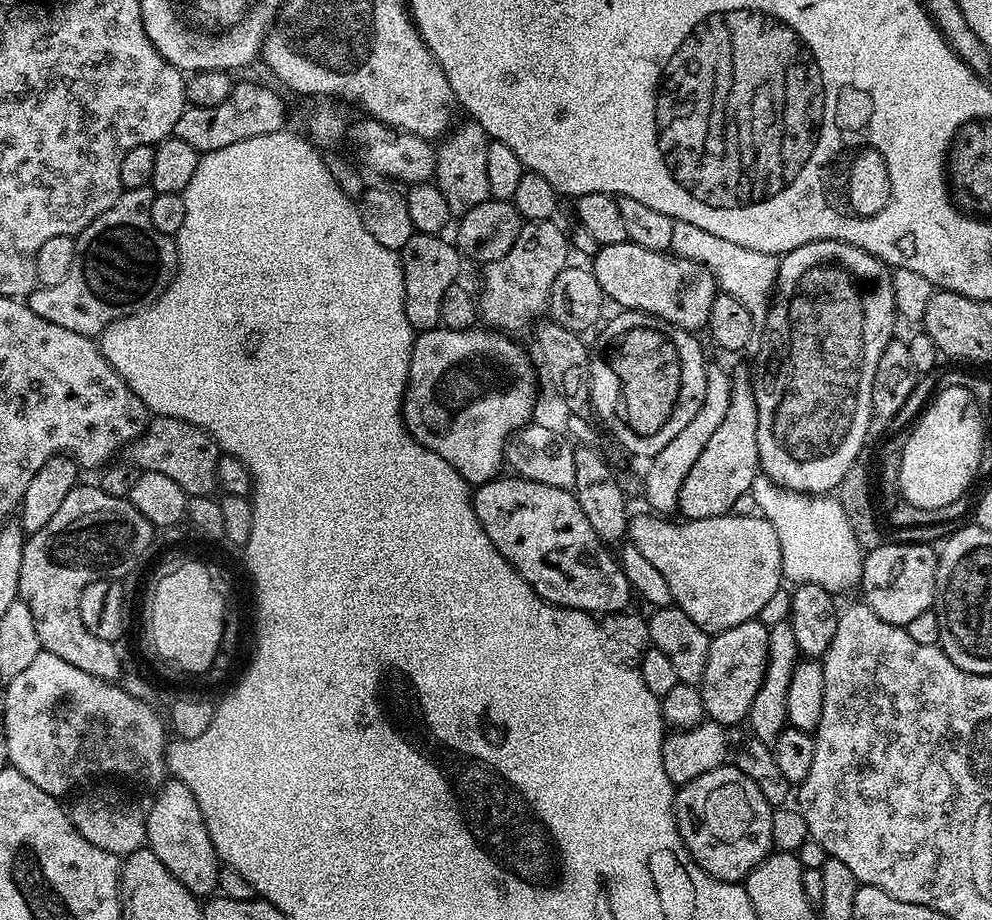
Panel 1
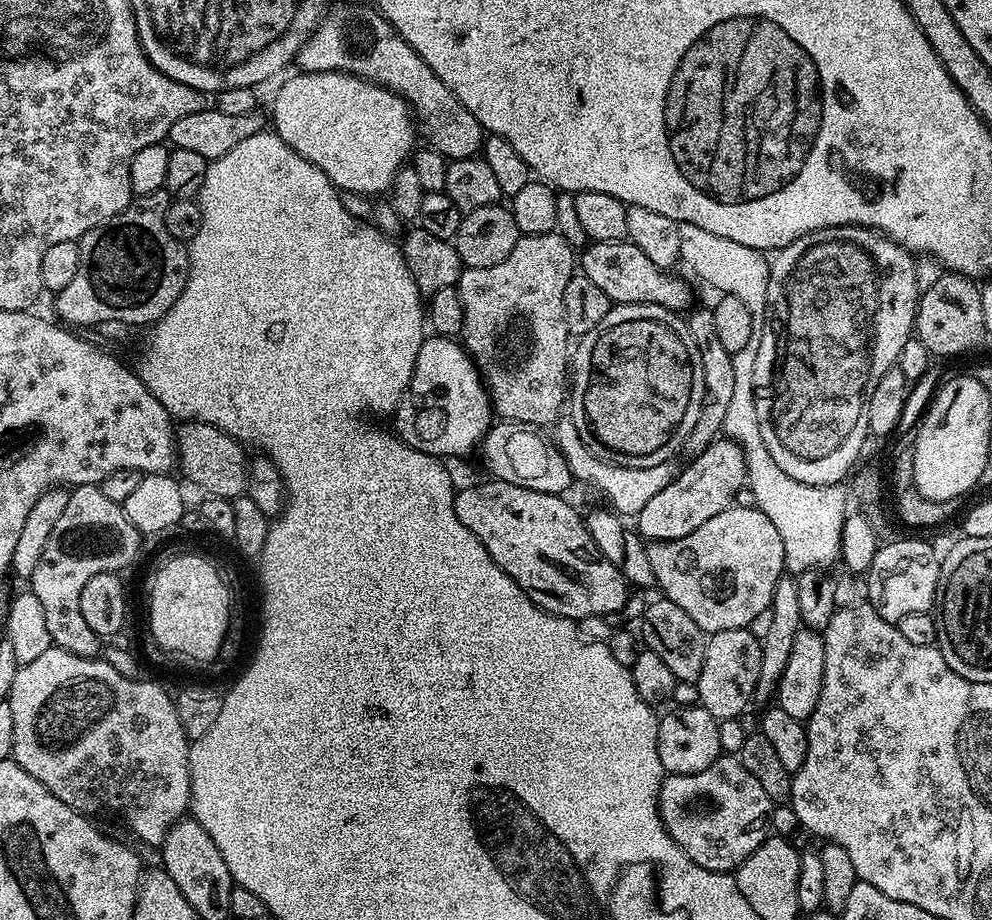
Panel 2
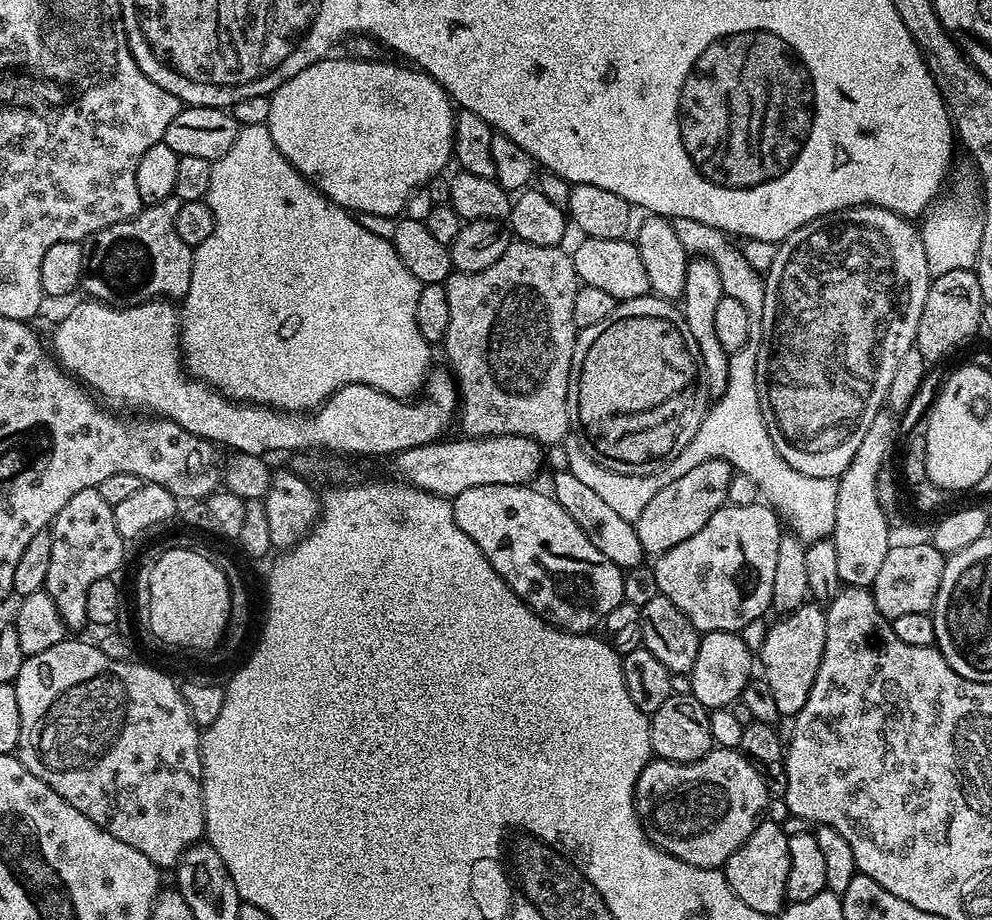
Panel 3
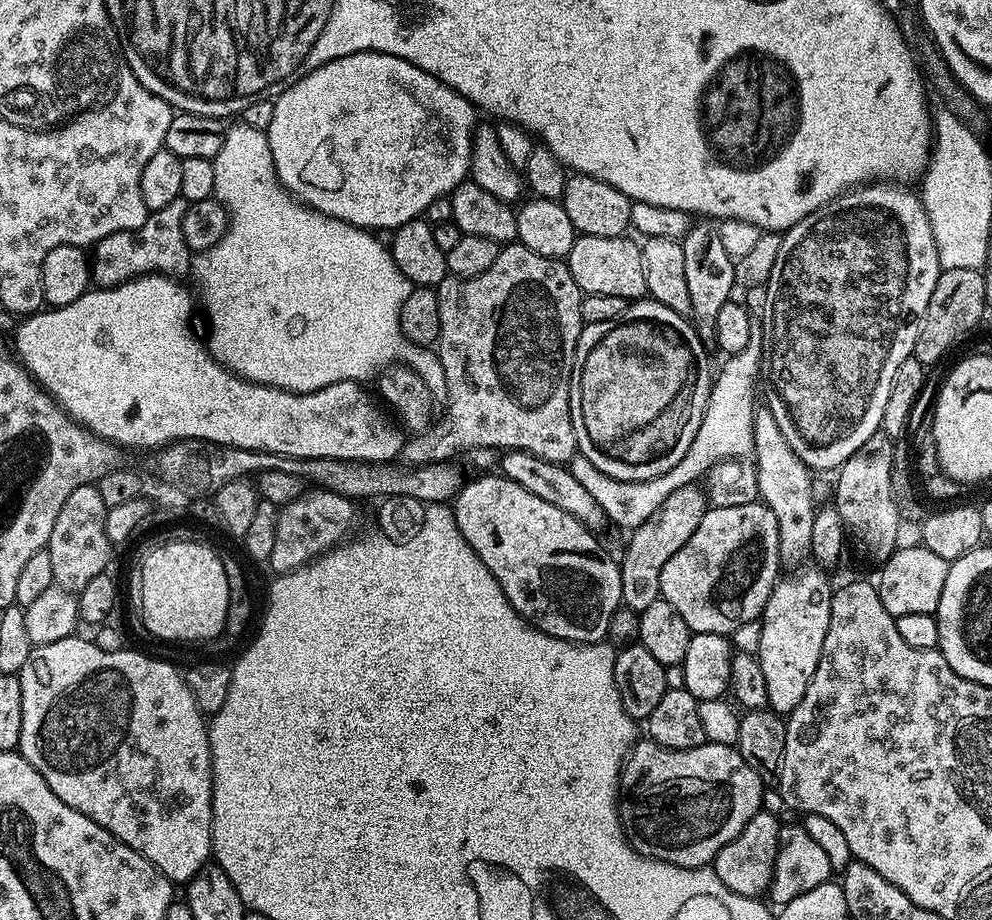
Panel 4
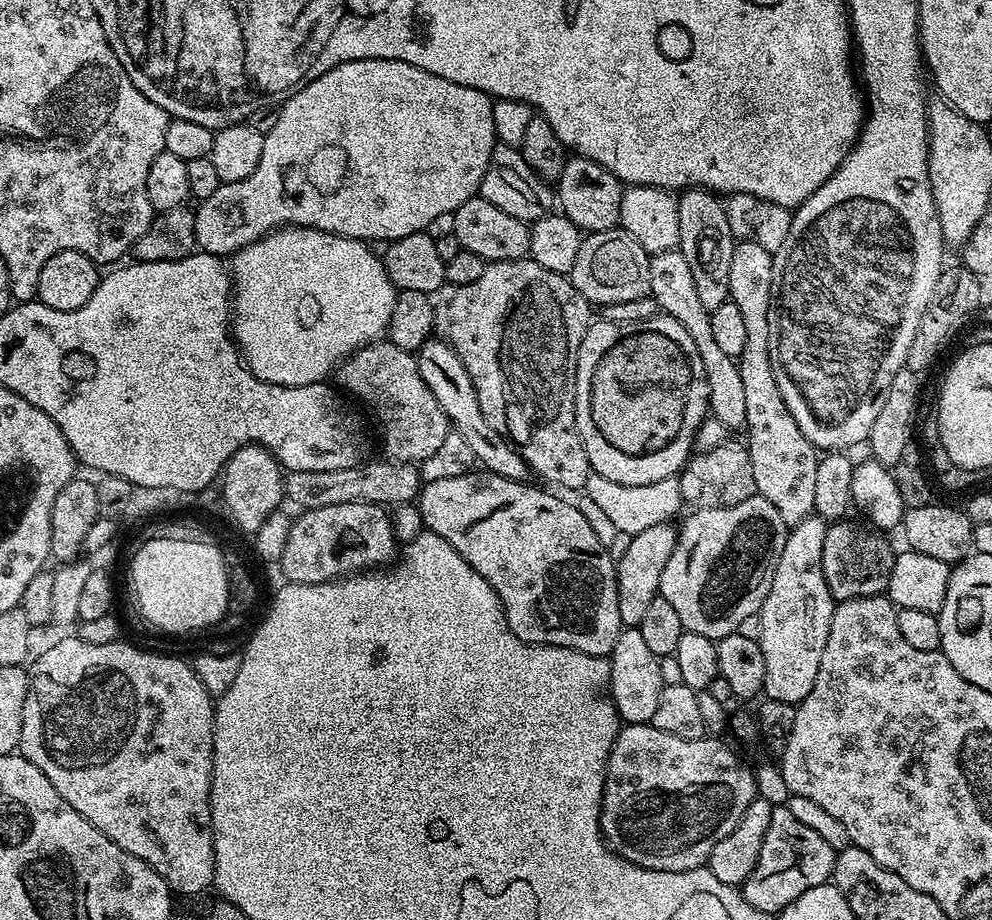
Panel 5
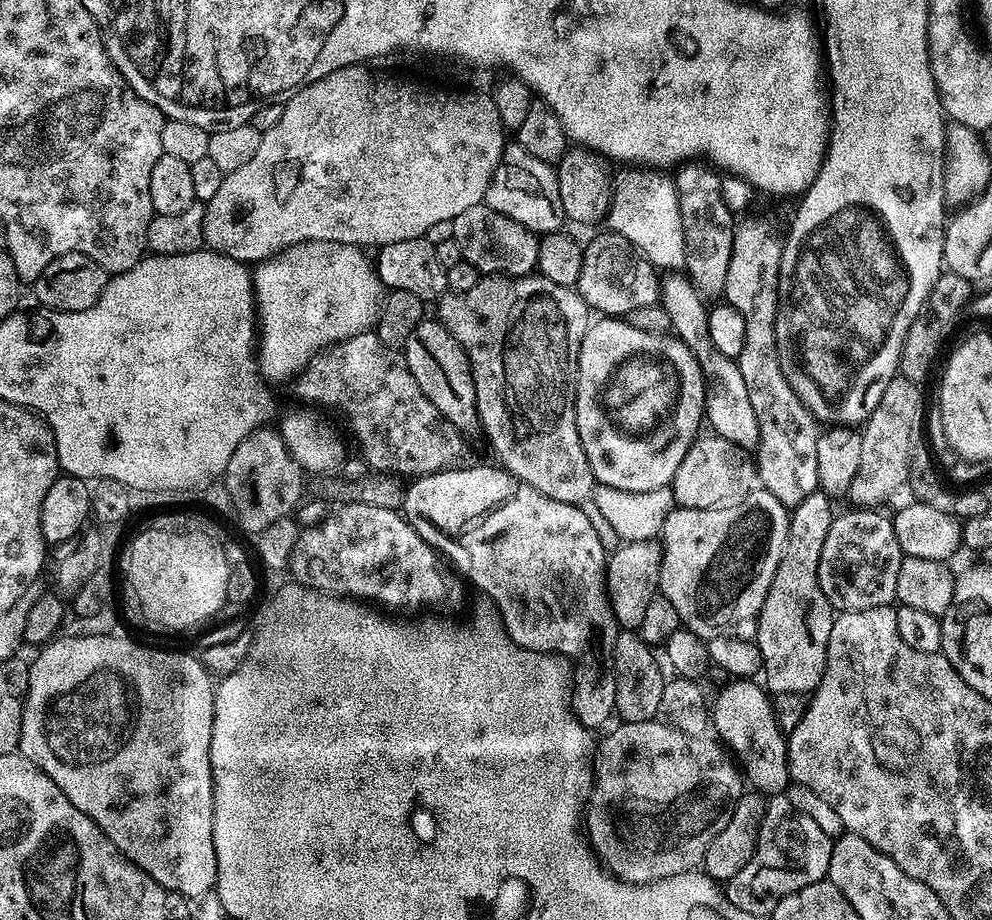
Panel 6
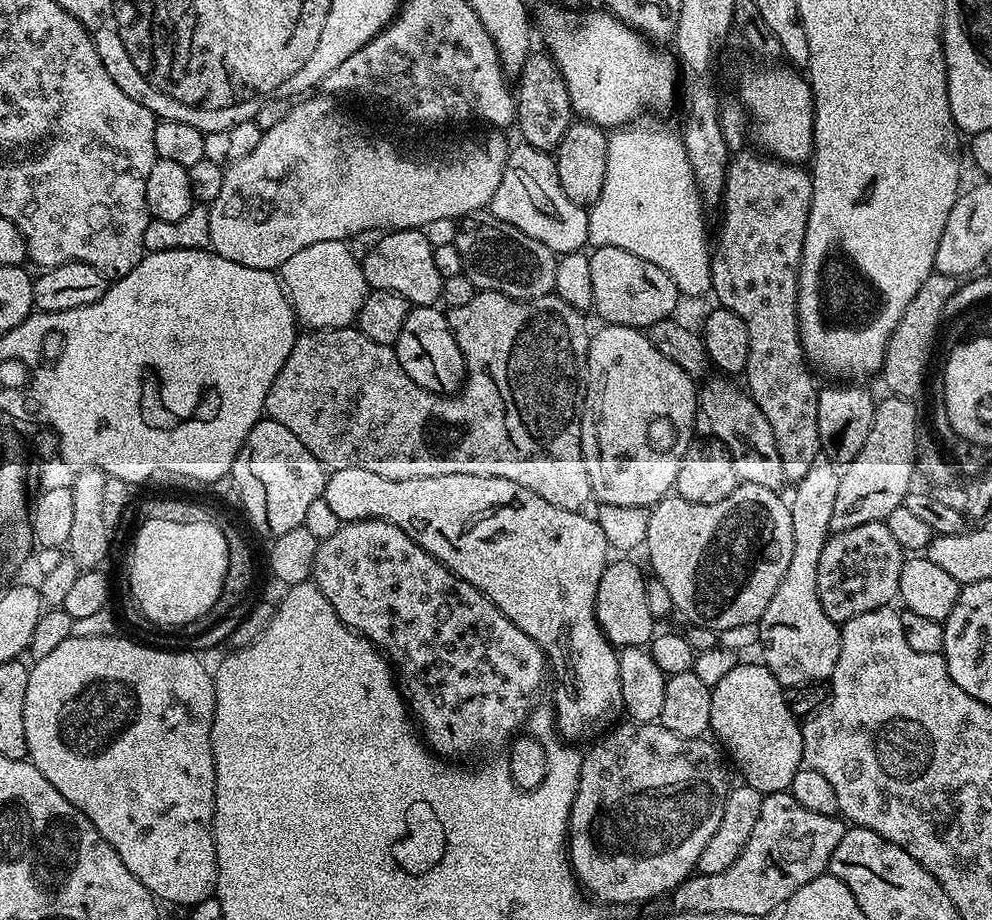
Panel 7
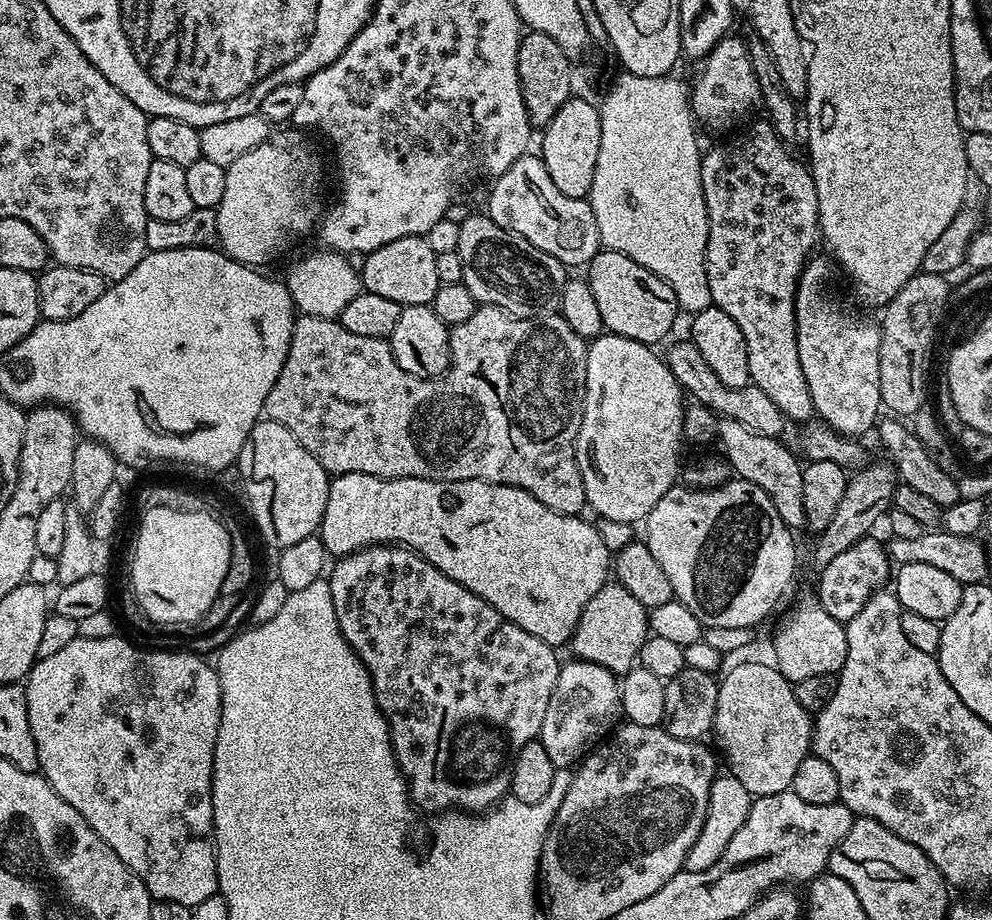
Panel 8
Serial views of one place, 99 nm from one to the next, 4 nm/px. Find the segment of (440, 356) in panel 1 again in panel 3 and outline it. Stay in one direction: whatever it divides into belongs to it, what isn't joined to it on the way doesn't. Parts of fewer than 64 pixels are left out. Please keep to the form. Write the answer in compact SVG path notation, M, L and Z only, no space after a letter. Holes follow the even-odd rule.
M84 298L56 324L52 332L50 351L57 364L76 377L85 388L91 390L109 409L141 408L141 413L173 420L178 426L190 430L201 440L210 440L232 452L245 452L251 456L264 456L268 452L299 453L301 450L329 448L332 454L353 452L356 456L389 456L412 447L432 444L445 435L458 412L457 382L451 371L429 371L424 381L422 395L411 402L384 402L388 404L364 404L366 389L363 384L347 384L336 389L319 408L311 412L282 412L266 404L246 404L229 400L227 396L208 387L203 380L190 378L180 350L180 317L175 303L164 298L142 300L134 304L113 306L100 300Z

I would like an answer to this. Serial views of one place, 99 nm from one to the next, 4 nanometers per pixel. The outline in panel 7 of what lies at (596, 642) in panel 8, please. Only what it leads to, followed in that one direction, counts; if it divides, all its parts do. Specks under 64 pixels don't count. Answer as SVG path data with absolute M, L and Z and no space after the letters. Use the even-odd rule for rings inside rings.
M616 558L608 563L602 574L602 582L598 582L596 595L596 621L613 648L642 648L651 641L658 628L657 617L650 614L650 606L646 602L646 572L628 558Z

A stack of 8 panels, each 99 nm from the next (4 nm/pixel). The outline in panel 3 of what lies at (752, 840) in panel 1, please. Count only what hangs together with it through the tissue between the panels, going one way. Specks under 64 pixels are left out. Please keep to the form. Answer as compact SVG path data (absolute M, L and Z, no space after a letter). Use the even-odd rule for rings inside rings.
M713 747L702 760L679 764L653 758L640 772L636 780L636 815L648 840L663 852L668 852L682 862L699 868L723 869L730 854L750 838L770 799L763 778L744 757L743 752L732 748Z

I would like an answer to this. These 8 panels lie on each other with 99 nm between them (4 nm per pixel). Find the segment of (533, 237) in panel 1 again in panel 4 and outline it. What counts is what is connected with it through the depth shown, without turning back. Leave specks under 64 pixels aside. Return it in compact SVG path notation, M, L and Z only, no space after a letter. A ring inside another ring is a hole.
M519 242L503 245L494 258L494 266L486 270L486 274L478 274L473 280L460 280L457 276L445 276L442 283L436 286L439 310L439 338L437 340L436 353L442 362L443 372L446 374L446 382L443 389L448 398L448 415L436 423L432 430L420 435L411 436L405 441L400 458L404 464L409 460L429 460L431 464L447 463L452 460L456 452L469 451L473 448L505 448L522 449L524 452L534 453L543 460L549 460L555 464L567 465L572 457L577 455L576 435L570 418L570 382L572 381L572 367L576 357L576 343L580 337L582 321L580 319L580 302L582 293L578 282L570 274L567 263L564 260L551 260L542 258L542 254L534 254L526 245Z

